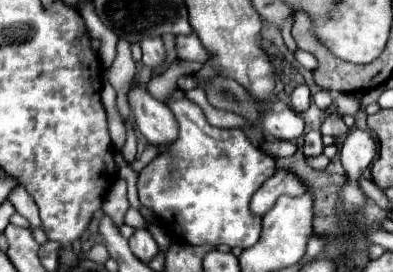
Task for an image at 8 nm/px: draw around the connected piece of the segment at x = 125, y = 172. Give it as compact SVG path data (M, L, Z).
M115 152L114 160L118 166L118 176L127 181L127 197L129 203L133 208L139 210L141 203L136 188L138 173L130 168L120 152Z

